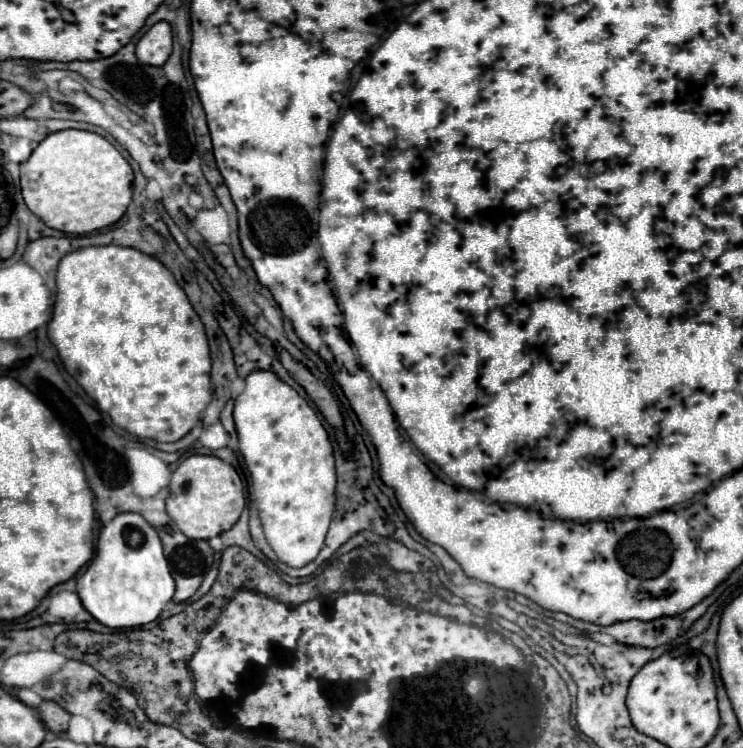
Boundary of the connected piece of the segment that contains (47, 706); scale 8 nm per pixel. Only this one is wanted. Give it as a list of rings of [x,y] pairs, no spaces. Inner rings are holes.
[[[44,700],[36,710],[38,710],[42,722],[44,722],[50,730],[54,730],[54,732],[64,732],[64,730],[68,728],[68,718],[70,718],[70,714],[68,714],[64,708],[60,708],[56,702]]]

